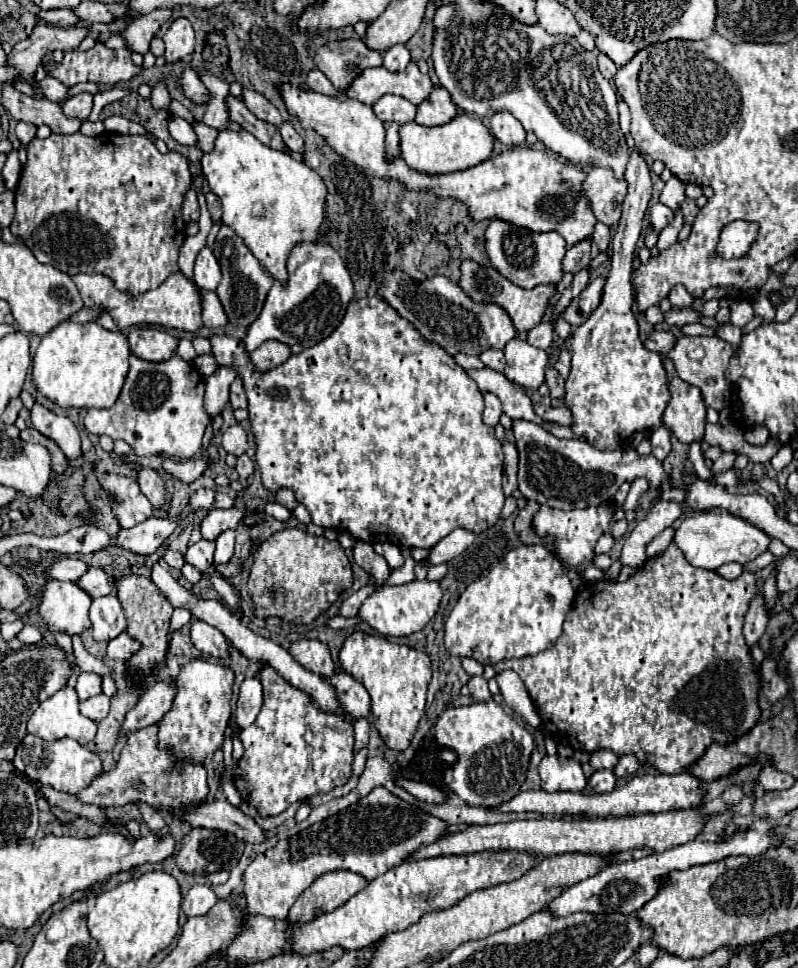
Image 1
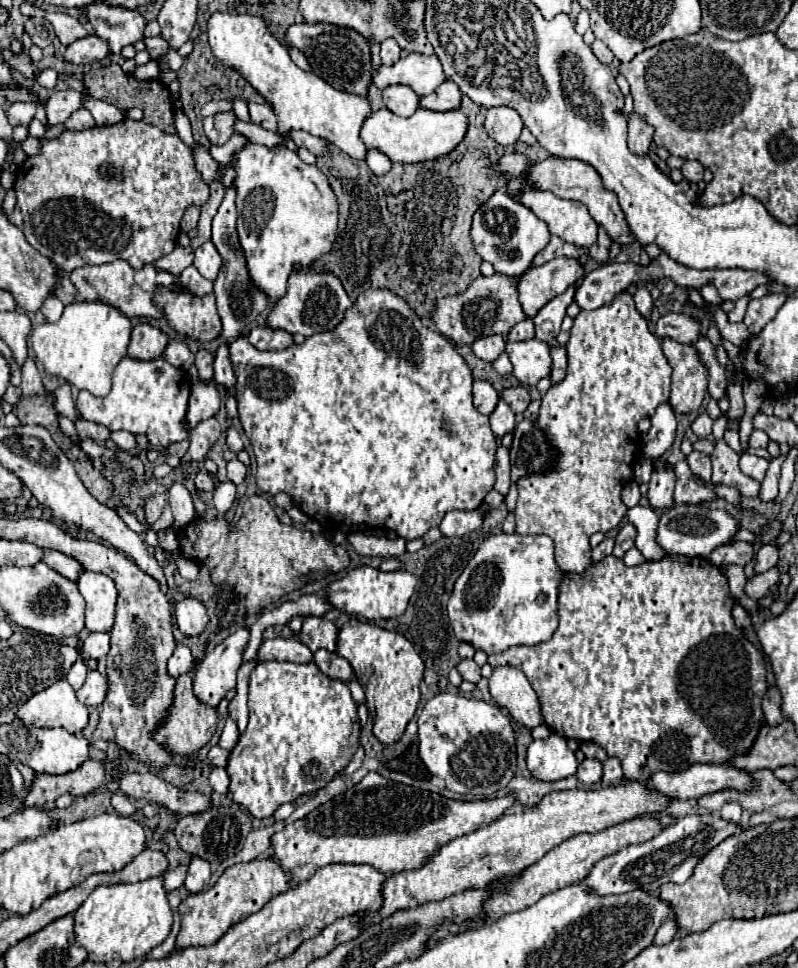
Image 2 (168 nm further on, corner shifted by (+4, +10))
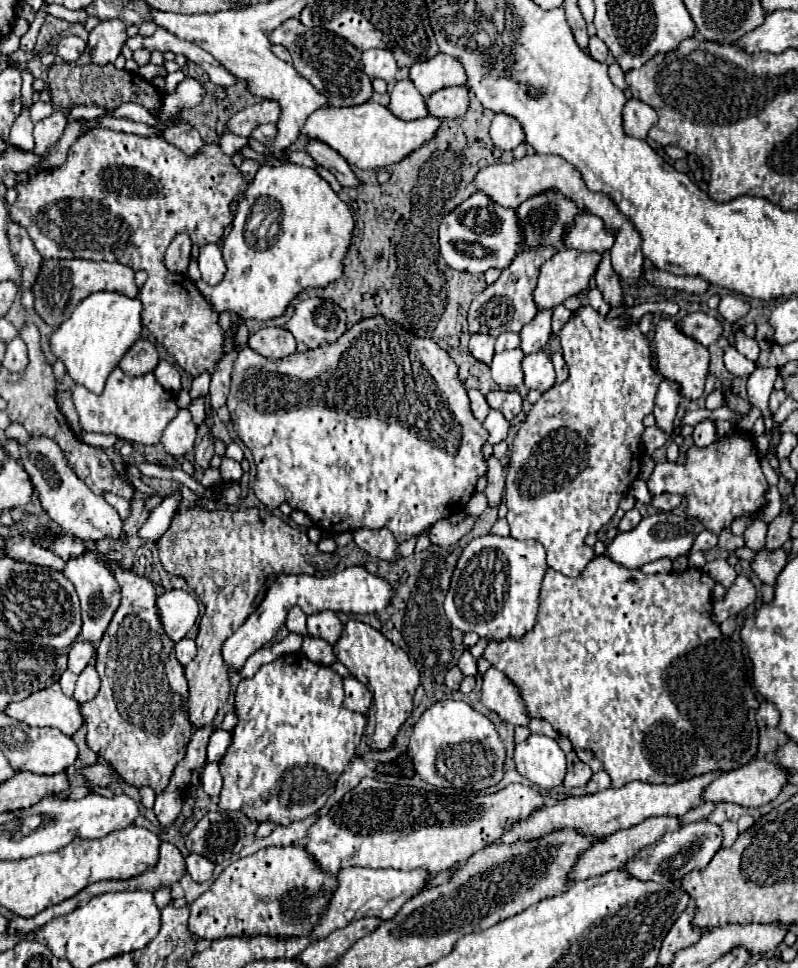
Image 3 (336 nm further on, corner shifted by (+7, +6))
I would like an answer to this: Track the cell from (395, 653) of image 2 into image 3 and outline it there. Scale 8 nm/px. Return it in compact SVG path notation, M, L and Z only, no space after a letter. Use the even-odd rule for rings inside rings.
M348 621L344 625L344 631L334 645L334 655L358 681L362 681L372 691L376 707L376 727L374 735L368 737L368 747L376 751L386 751L392 745L402 723L412 713L412 691L416 691L416 687L420 685L420 673L410 663L404 649L396 647L380 631L362 621Z

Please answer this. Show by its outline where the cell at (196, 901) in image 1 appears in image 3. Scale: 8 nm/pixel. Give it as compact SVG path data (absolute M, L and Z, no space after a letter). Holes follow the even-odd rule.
M190 853L186 857L186 867L188 867L188 875L198 883L208 881L212 877L212 871L214 871L214 863L204 859L202 855L196 855L196 853Z

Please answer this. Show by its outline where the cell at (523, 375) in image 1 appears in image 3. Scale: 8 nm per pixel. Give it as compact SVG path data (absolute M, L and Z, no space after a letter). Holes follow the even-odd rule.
M538 351L534 355L526 355L524 361L522 361L522 371L524 371L524 377L526 377L524 385L528 389L538 389L538 391L544 393L556 381L554 365L544 351Z

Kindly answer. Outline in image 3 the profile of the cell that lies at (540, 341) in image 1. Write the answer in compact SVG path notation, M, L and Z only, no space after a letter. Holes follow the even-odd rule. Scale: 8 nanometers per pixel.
M502 333L498 339L496 339L496 353L504 351L504 349L516 349L520 347L520 337L518 333Z

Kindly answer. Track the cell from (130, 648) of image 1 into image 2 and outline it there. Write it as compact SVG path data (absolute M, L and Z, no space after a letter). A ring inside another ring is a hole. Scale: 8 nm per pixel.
M107 631L103 633L91 633L87 637L85 643L81 643L81 649L83 649L83 655L85 657L91 657L91 659L101 659L107 655L111 647L111 635Z

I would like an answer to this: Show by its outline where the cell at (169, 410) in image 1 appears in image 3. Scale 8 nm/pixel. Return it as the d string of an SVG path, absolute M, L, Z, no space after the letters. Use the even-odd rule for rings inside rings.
M116 367L106 381L104 393L96 395L84 385L76 385L72 393L82 429L102 435L116 435L122 441L138 445L158 445L164 427L178 413L174 395L156 381L154 373L146 373L142 377L128 377L120 367Z

